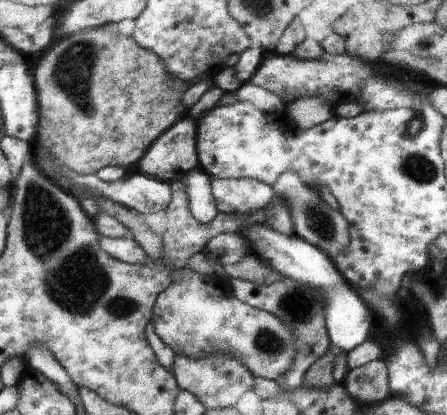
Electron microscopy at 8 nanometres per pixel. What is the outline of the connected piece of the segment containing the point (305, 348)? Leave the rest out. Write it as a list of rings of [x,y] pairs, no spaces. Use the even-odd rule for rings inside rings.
[[[284,278],[280,281],[270,283],[270,285],[252,284],[250,281],[242,279],[227,280],[231,287],[233,297],[240,302],[248,303],[251,307],[262,309],[272,315],[276,314],[278,319],[288,322],[296,331],[299,337],[299,353],[295,357],[293,367],[285,374],[282,382],[278,382],[285,391],[288,388],[298,387],[304,383],[306,370],[318,359],[330,350],[329,335],[325,322],[325,299],[321,291],[300,283],[296,280]]]

